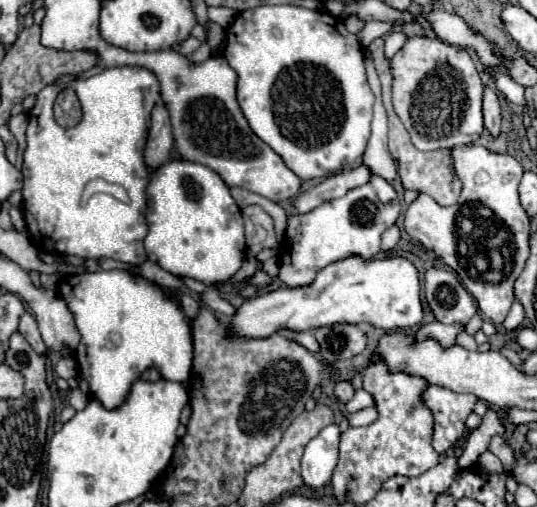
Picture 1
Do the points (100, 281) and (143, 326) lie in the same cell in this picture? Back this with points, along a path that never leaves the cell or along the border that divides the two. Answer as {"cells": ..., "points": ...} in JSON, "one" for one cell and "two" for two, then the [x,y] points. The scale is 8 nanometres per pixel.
{"cells":"one","points":[[134,294]]}

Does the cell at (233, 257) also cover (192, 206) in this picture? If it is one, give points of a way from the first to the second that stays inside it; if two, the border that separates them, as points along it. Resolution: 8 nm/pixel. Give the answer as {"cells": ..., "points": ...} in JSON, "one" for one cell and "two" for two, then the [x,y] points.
{"cells":"one","points":[[219,236]]}

